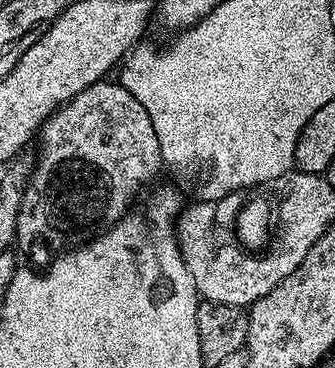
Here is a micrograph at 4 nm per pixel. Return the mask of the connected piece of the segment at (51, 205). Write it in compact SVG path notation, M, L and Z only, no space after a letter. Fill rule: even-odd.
M103 80L92 84L88 88L84 88L84 92L80 92L72 100L68 100L55 112L46 123L42 125L40 131L40 142L42 138L42 158L37 159L36 169L27 185L26 195L22 198L22 208L24 213L18 219L18 234L26 242L30 242L33 238L47 238L54 246L65 247L67 245L66 238L75 238L75 243L85 244L92 238L97 238L104 230L117 224L120 219L135 205L134 197L157 176L161 170L164 170L162 153L160 152L160 140L156 140L156 128L152 128L152 120L148 120L148 112L144 112L144 107L140 105L140 100L136 100L136 96L132 96L132 92L128 92L128 88L122 86L121 81ZM66 198L74 198L70 202L70 206L66 206Z

